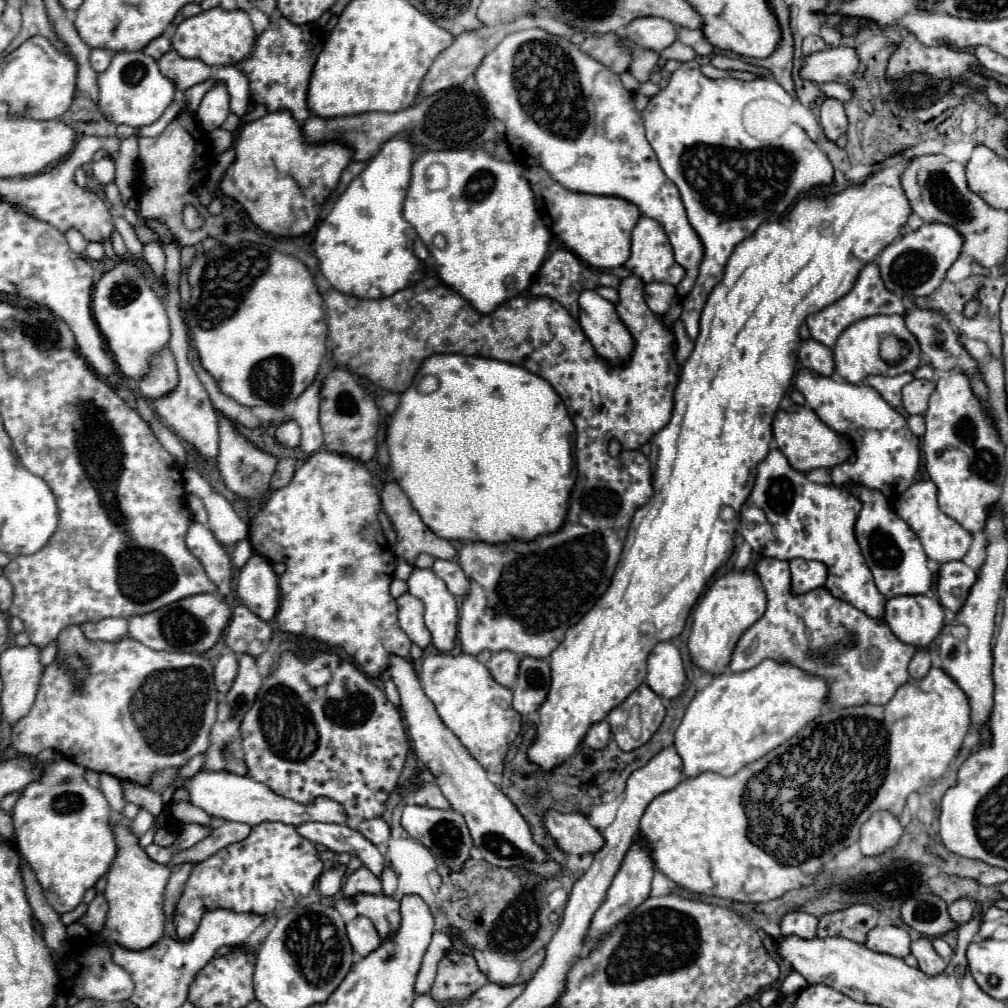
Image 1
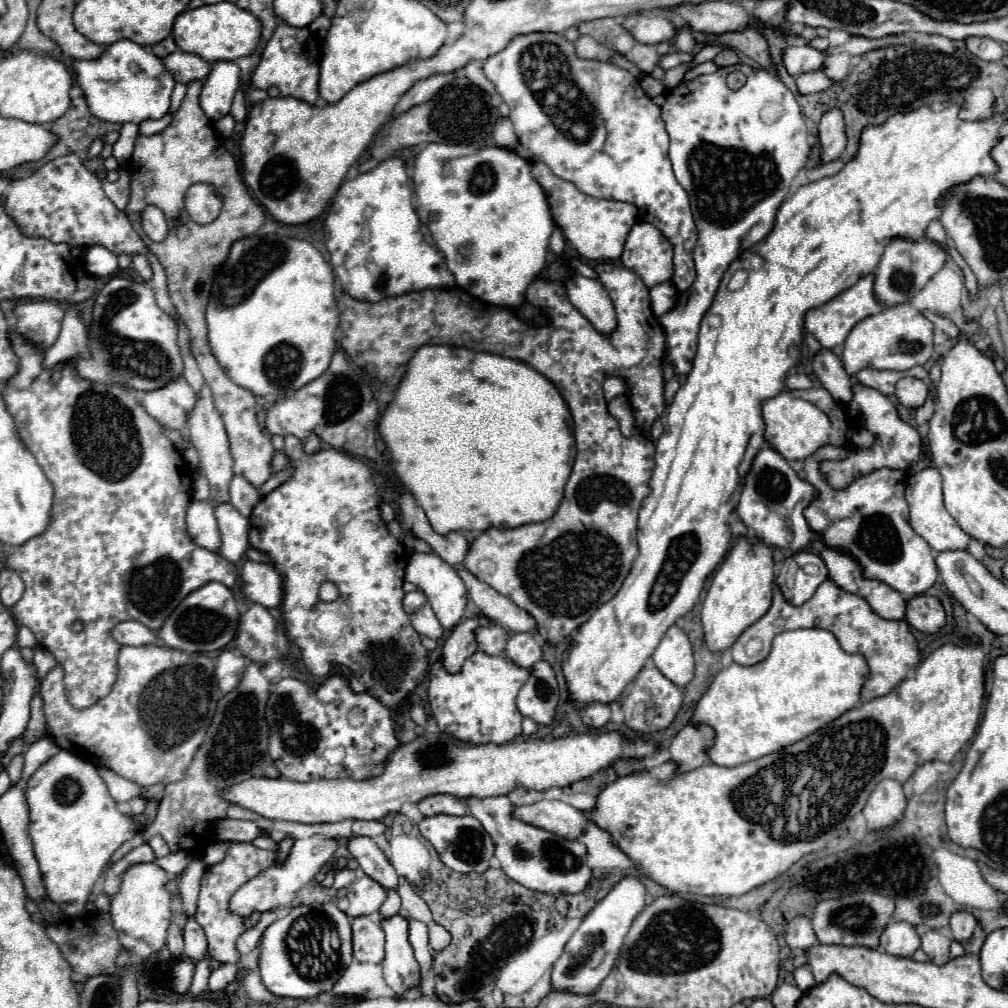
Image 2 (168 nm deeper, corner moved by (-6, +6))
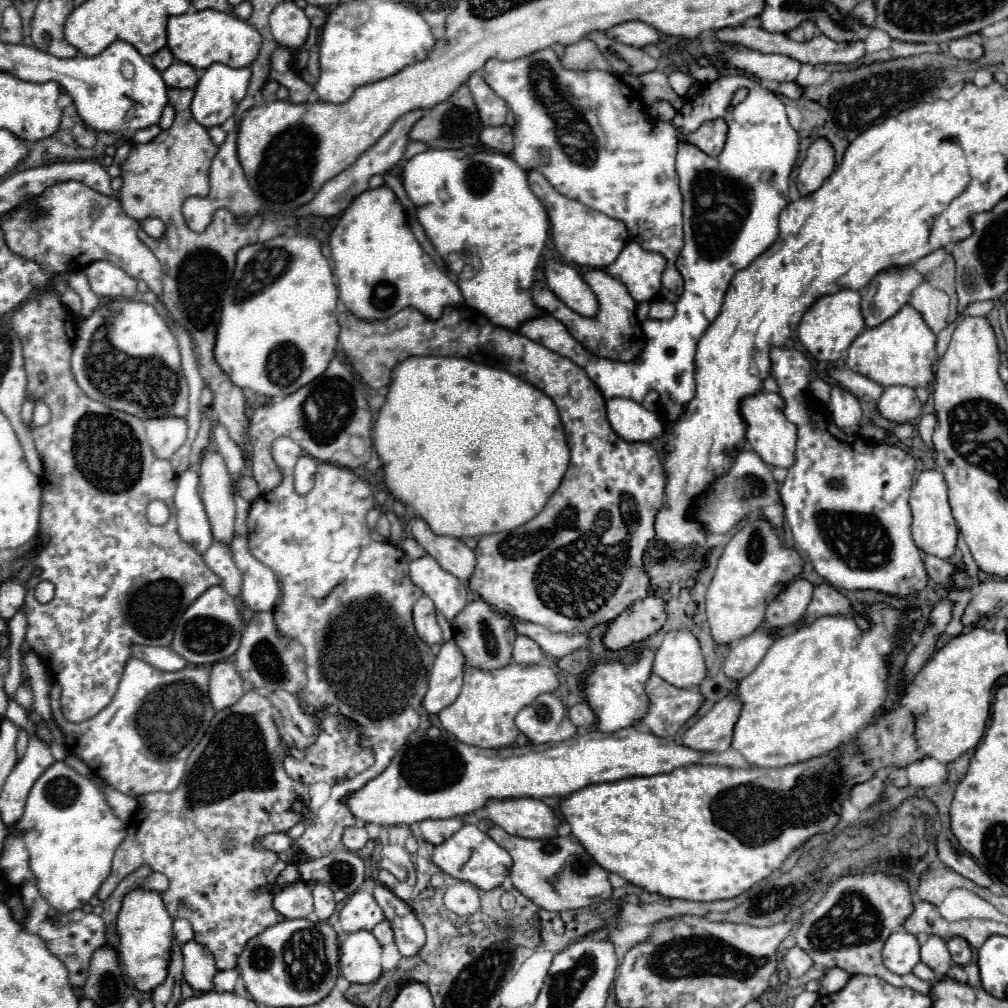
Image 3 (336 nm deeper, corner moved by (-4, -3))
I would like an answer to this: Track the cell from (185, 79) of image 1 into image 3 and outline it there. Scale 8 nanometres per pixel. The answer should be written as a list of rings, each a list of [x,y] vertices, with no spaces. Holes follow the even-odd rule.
[[[175,60],[165,72],[161,72],[161,76],[169,88],[195,88],[199,82],[197,70],[179,60]]]

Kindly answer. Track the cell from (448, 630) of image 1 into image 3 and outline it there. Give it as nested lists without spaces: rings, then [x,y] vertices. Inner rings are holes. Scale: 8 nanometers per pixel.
[[[431,556],[417,558],[409,564],[411,582],[425,592],[435,604],[435,608],[447,618],[453,620],[461,608],[467,604],[467,588],[453,574],[445,572],[437,560]]]

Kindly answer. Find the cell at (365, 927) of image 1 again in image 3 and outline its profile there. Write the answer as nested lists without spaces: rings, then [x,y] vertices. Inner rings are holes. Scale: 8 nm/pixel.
[[[369,930],[351,932],[341,944],[341,974],[355,984],[367,984],[381,976],[381,944]]]

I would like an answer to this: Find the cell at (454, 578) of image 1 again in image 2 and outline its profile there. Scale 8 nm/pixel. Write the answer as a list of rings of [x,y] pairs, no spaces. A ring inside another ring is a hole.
[[[459,569],[459,575],[469,589],[469,597],[481,609],[483,615],[501,623],[503,627],[507,627],[513,633],[519,633],[519,631],[537,633],[535,619],[531,619],[531,615],[527,615],[527,611],[523,611],[521,607],[515,607],[515,603],[511,603],[511,599],[499,595],[495,589],[491,589],[487,583],[475,579],[465,569]]]

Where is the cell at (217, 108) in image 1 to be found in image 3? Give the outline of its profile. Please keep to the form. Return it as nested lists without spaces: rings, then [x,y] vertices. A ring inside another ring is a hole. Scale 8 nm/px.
[[[213,64],[205,70],[205,74],[201,76],[197,88],[195,88],[195,98],[191,102],[191,112],[193,112],[193,118],[205,126],[205,128],[211,128],[211,126],[221,126],[227,118],[233,116],[237,104],[245,98],[247,94],[247,84],[249,84],[249,78],[251,78],[251,70],[249,68],[231,68],[231,66],[225,66],[225,64]]]

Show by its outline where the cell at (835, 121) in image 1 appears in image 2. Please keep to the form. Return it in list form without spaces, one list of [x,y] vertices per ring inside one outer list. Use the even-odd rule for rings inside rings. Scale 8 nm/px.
[[[831,109],[821,117],[819,123],[819,145],[821,145],[821,161],[829,163],[839,159],[845,151],[845,121],[839,109]]]

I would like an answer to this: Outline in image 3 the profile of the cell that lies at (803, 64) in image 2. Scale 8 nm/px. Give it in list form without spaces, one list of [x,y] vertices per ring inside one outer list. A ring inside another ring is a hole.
[[[729,50],[723,54],[727,66],[753,72],[759,80],[769,82],[791,82],[801,70],[801,62],[781,54],[763,54],[757,50]]]

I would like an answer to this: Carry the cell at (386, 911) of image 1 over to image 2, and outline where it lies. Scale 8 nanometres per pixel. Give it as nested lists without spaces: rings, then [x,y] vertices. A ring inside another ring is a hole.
[[[395,915],[381,921],[381,925],[387,935],[385,959],[381,963],[385,981],[395,991],[395,997],[403,999],[405,991],[421,987],[419,963],[415,961],[407,939],[407,919],[403,915]]]

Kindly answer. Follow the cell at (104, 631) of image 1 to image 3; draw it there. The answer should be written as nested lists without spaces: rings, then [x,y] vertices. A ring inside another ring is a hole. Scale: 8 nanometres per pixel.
[[[133,644],[131,646],[131,656],[139,658],[159,670],[165,672],[175,672],[185,668],[187,664],[181,660],[181,656],[177,656],[171,648],[165,646],[143,646],[143,644]]]

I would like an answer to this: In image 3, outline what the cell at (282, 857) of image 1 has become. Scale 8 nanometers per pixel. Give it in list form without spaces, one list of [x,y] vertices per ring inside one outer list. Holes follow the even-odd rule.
[[[195,940],[183,944],[183,978],[185,982],[201,992],[211,990],[213,974],[217,972],[213,954]]]

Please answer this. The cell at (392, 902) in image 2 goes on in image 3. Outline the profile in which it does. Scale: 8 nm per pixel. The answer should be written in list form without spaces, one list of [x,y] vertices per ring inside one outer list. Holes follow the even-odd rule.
[[[387,920],[379,922],[371,932],[373,932],[373,936],[375,936],[383,946],[389,944],[389,942],[393,942],[393,930],[391,930],[391,924],[389,924]]]

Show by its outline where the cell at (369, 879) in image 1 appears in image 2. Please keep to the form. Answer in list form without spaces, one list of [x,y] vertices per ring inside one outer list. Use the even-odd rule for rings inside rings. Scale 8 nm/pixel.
[[[359,875],[359,879],[349,887],[347,899],[349,899],[347,915],[361,917],[361,915],[371,915],[379,911],[379,907],[387,899],[387,891],[379,883],[375,883],[371,877]]]

